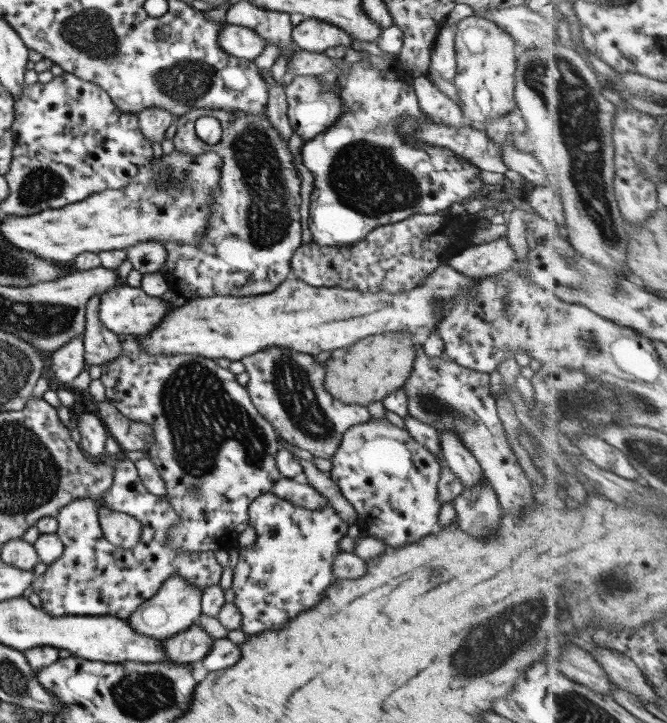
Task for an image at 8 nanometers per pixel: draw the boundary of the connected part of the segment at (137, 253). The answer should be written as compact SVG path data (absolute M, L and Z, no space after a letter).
M156 240L140 242L136 246L126 248L126 256L132 261L133 269L141 274L154 274L166 264L168 260L168 251L166 247Z

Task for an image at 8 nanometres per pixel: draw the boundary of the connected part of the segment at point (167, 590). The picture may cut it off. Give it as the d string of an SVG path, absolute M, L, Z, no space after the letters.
M172 574L168 580L164 580L158 592L156 592L152 598L140 604L140 607L134 611L134 614L130 614L130 617L126 620L128 626L130 626L134 632L140 632L140 634L144 634L144 636L158 638L158 640L163 641L197 624L201 617L202 592L203 590L198 588L198 586L188 584L182 576Z

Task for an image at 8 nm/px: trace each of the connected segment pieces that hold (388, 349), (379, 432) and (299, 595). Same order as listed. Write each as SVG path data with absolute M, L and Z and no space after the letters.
M384 332L366 336L350 347L342 347L331 352L325 367L325 388L332 397L346 404L360 404L382 401L386 396L401 389L417 358L417 344L410 332Z
M386 417L374 418L356 424L342 435L342 443L332 456L331 479L336 482L342 496L357 512L357 525L367 536L380 538L389 548L411 544L436 531L444 515L443 504L438 499L438 482L442 463L426 447L416 442L409 432L393 425Z
M274 493L260 495L249 506L249 524L256 531L254 546L238 548L238 563L233 569L231 588L235 592L233 604L242 614L241 630L246 634L256 634L262 631L278 631L284 629L298 613L314 607L328 591L328 585L334 580L332 561L338 553L339 541L347 535L349 525L346 524L330 504L324 504L320 510L306 510L285 503Z

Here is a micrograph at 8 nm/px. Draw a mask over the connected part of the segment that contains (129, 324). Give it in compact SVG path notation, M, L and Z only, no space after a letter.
M121 284L110 291L105 291L100 298L100 311L98 311L100 323L118 336L149 334L160 321L164 320L164 315L168 315L168 312L174 309L161 297L148 296L140 287L132 287L128 284Z

